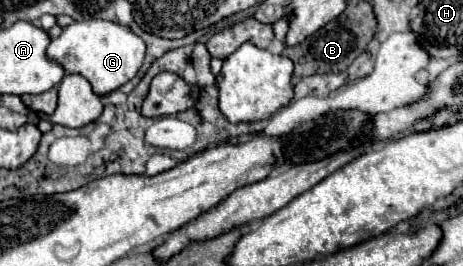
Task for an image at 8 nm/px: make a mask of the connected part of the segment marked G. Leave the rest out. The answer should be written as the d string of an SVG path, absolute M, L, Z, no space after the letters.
M91 18L65 26L61 36L47 46L47 58L59 62L65 74L81 74L97 96L105 96L137 74L145 58L145 44L127 26Z

